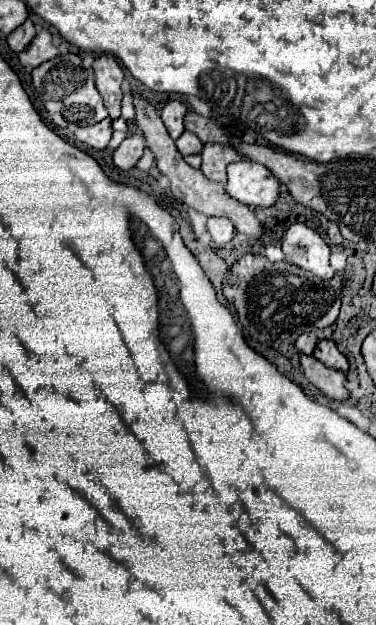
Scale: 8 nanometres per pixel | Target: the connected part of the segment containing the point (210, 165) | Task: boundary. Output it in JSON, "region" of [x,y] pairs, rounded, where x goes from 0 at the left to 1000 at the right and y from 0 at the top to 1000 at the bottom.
{"region":[[[548,229],[537,242],[537,277],[564,290],[601,290],[601,267],[622,258],[649,254],[638,245],[628,245],[612,232],[585,229]]]}

